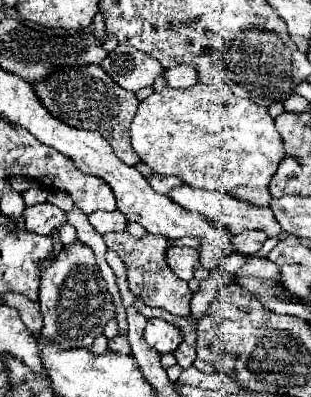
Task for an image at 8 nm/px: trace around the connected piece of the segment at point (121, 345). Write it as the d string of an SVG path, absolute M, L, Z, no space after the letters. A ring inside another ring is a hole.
M120 333L114 339L108 339L108 351L130 355L132 349L130 349L130 343L128 343L128 335L126 333Z

